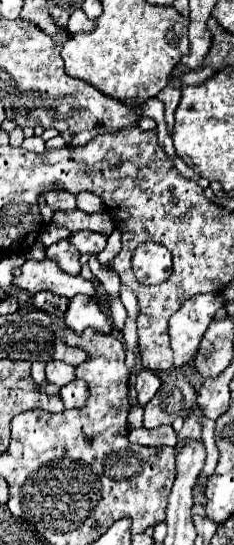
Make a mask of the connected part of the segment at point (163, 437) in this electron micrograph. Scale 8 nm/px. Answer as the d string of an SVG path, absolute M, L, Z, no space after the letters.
M161 425L155 429L131 429L129 431L129 441L137 443L137 445L145 445L145 447L175 447L177 445L177 433L173 431L171 425Z

